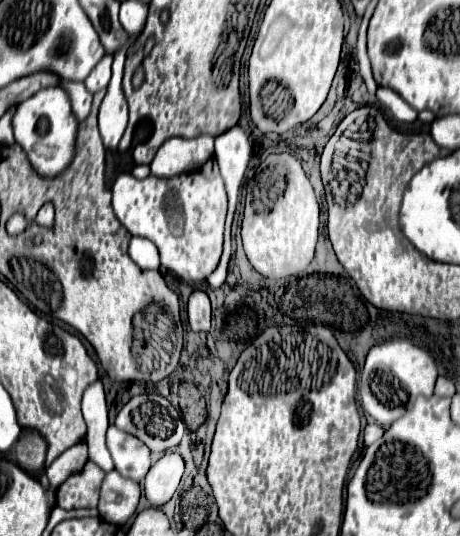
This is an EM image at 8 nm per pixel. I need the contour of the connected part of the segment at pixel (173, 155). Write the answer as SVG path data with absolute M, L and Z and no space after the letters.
M201 135L193 139L169 139L158 149L150 163L151 174L156 177L177 177L189 171L197 171L201 163L213 157L215 137Z

